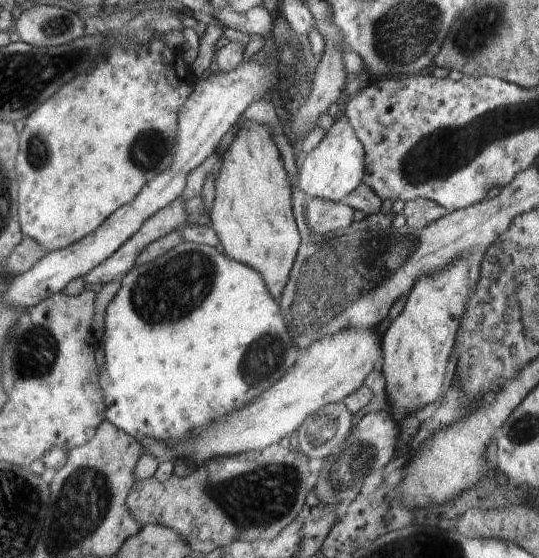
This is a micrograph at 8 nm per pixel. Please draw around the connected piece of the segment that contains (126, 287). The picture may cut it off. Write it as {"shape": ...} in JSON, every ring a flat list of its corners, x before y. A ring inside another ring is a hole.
{"shape":[[187,242,174,246,170,251,159,254,153,262,135,267,120,279,121,285,105,311,105,330,102,347,105,350,105,363,99,369,99,386,105,397,105,417,119,430,135,437,139,442,144,438,154,438,168,442,170,439,186,442,191,436,198,436,216,419,225,418,228,414,250,405,262,391,273,386,292,367,307,348,300,348,292,343,290,333,280,315,278,303,268,293,262,277,252,267,226,259,215,247]]}

